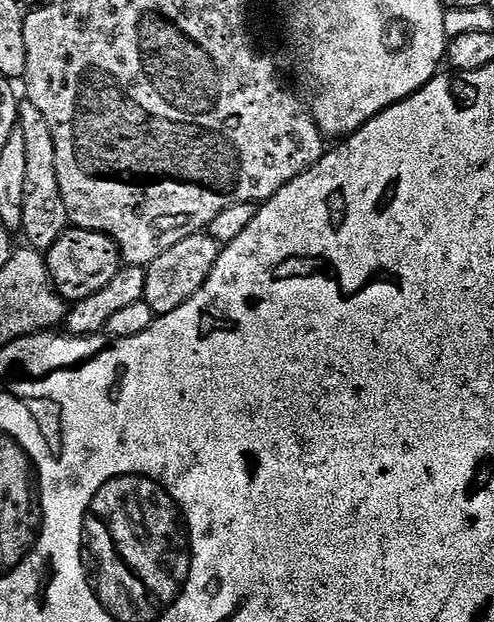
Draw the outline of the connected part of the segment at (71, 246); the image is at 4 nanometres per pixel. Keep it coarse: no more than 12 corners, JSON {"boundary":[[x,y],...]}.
{"boundary":[[70,228],[47,252],[57,293],[99,292],[121,270],[117,241]]}

